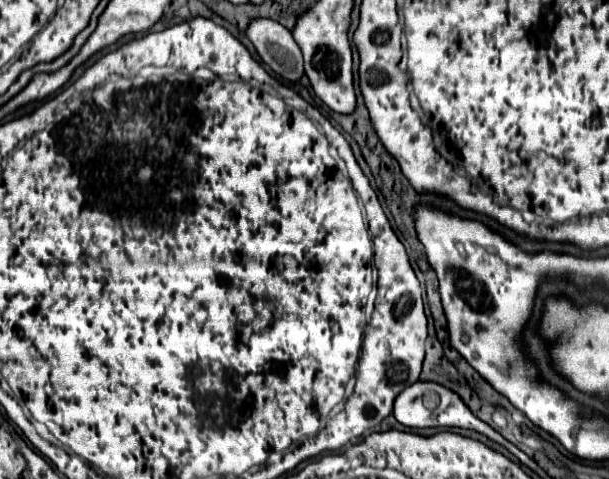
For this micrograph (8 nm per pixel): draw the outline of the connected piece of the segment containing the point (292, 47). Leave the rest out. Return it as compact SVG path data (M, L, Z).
M271 18L249 22L245 36L255 46L261 60L279 76L295 82L303 76L303 56L291 32Z

